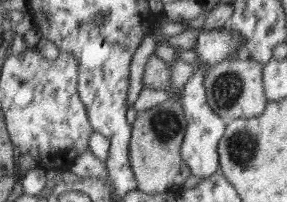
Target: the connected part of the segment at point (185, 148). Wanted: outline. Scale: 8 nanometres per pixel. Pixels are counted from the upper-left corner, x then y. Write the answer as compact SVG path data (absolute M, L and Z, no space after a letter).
M195 65L192 76L183 87L183 97L179 97L184 109L184 117L186 118L187 128L184 134L183 142L181 143L180 155L191 175L194 175L198 180L206 179L213 173L216 173L219 168L219 153L218 146L221 137L226 130L224 120L216 115L211 110L207 103L205 91L205 68Z

